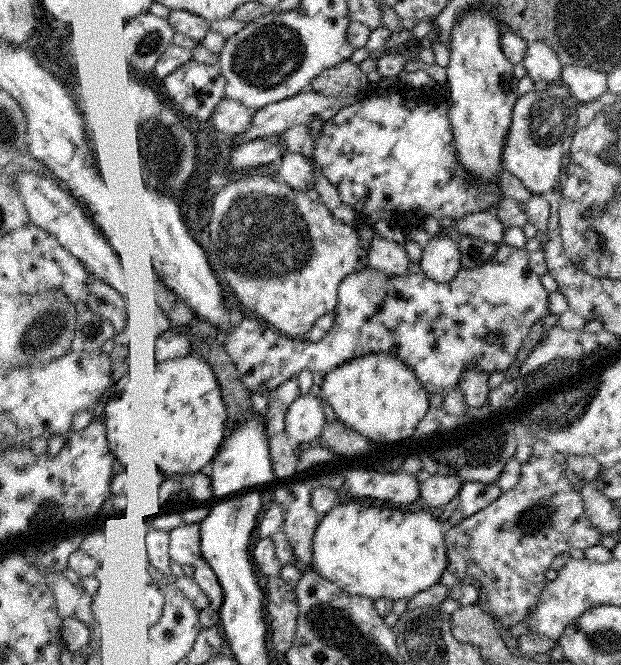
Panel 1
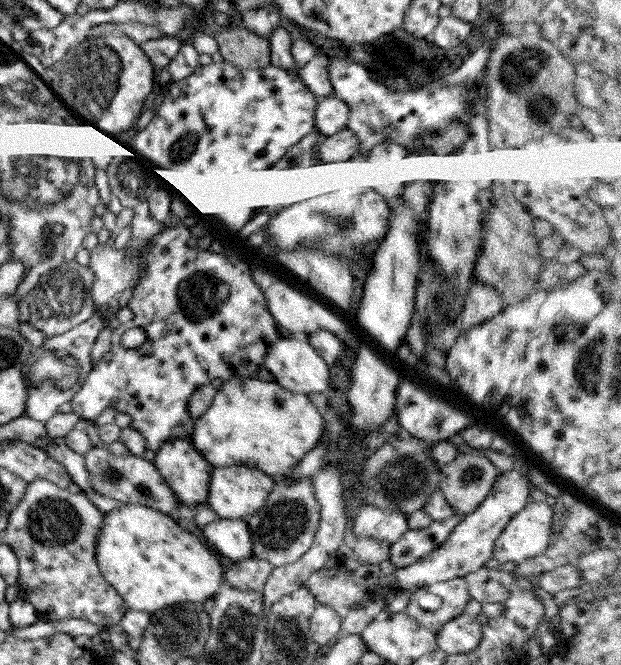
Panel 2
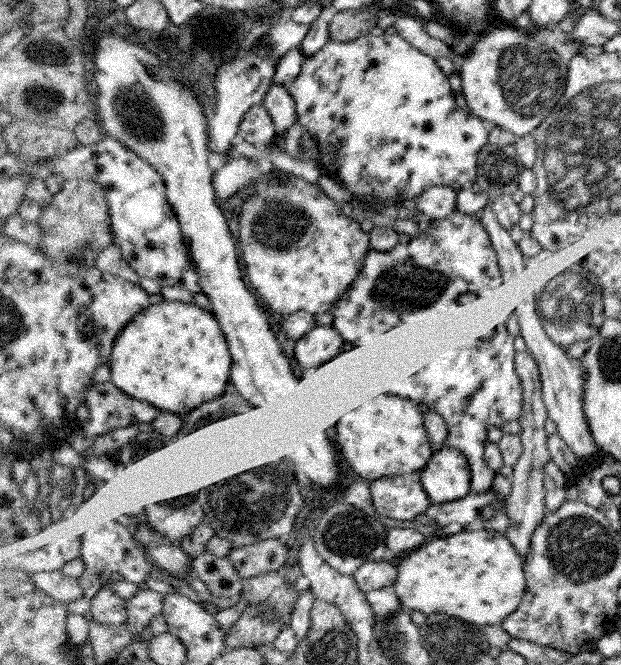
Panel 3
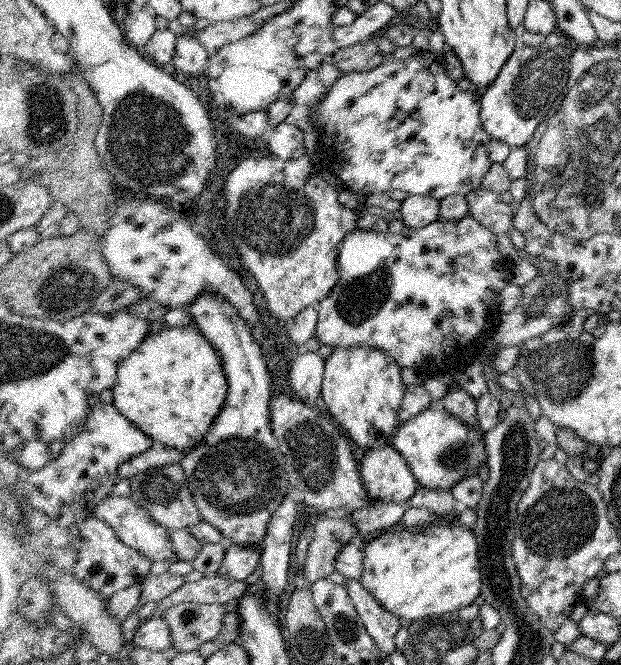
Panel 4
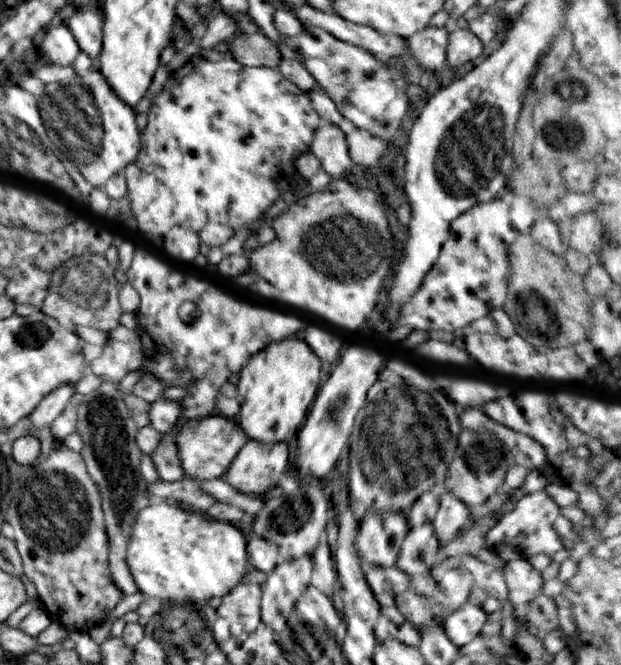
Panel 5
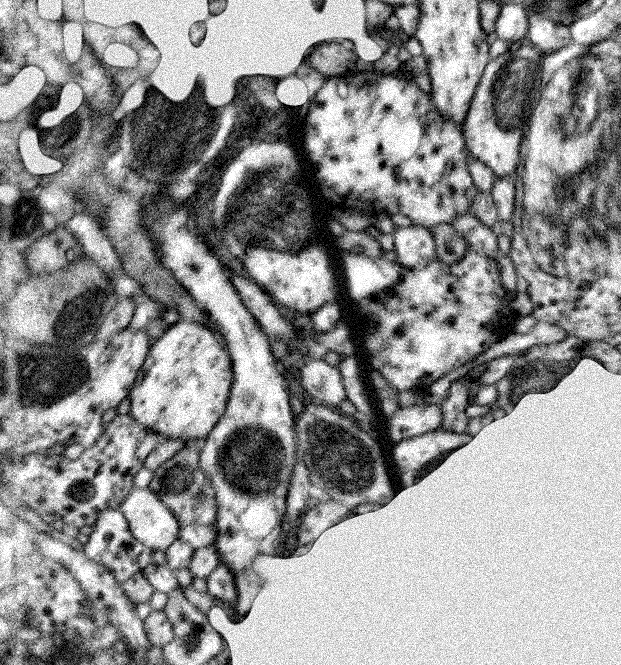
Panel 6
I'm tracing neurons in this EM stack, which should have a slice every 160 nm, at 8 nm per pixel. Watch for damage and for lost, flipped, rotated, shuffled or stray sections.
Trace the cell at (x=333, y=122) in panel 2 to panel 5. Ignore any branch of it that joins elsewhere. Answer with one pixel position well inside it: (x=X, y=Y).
(x=330, y=147)

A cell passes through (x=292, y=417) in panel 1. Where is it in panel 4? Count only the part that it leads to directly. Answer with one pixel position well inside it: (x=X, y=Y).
(x=306, y=378)

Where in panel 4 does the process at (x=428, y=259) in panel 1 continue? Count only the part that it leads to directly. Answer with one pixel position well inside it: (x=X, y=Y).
(x=418, y=211)

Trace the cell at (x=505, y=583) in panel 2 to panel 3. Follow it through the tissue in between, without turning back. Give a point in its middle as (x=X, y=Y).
(x=148, y=604)

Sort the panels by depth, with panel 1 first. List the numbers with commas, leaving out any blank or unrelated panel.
1, 6, 4, 5, 3, 2

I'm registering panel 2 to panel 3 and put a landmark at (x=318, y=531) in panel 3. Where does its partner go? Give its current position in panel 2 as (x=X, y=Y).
(x=322, y=520)

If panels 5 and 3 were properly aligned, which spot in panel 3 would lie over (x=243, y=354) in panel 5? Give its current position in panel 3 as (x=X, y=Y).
(x=415, y=392)

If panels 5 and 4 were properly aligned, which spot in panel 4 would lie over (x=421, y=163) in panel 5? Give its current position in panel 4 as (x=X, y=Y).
(x=205, y=144)

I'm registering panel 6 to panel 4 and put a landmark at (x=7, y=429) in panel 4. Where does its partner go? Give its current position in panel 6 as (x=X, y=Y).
(x=30, y=447)

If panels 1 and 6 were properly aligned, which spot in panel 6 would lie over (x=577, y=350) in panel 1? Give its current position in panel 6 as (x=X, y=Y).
(x=549, y=348)

